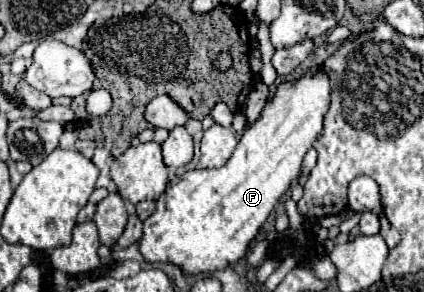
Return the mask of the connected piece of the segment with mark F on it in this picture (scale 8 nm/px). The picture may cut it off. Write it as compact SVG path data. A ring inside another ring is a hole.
M318 69L316 73L304 75L304 77L296 79L296 81L282 81L282 83L276 87L274 95L268 99L268 103L264 105L258 121L254 121L254 123L244 131L244 135L242 135L240 141L238 141L236 151L232 153L232 157L226 161L224 167L220 167L220 169L194 169L194 171L186 171L182 177L178 177L176 181L172 181L172 183L166 187L166 191L156 199L156 211L144 221L144 233L142 233L140 241L138 241L138 249L140 249L142 257L144 257L144 261L148 261L148 263L172 263L172 265L180 267L184 275L198 275L198 273L222 271L222 269L228 267L230 263L240 261L240 259L246 255L246 251L248 251L250 243L254 241L254 237L258 235L260 227L266 223L266 219L268 219L270 211L274 209L274 205L278 203L278 199L290 189L290 183L300 177L302 159L304 159L306 151L312 149L314 141L320 137L320 131L322 131L322 127L324 127L322 121L324 121L324 115L326 115L328 107L330 107L330 79L328 79L328 73L326 73L324 69Z

